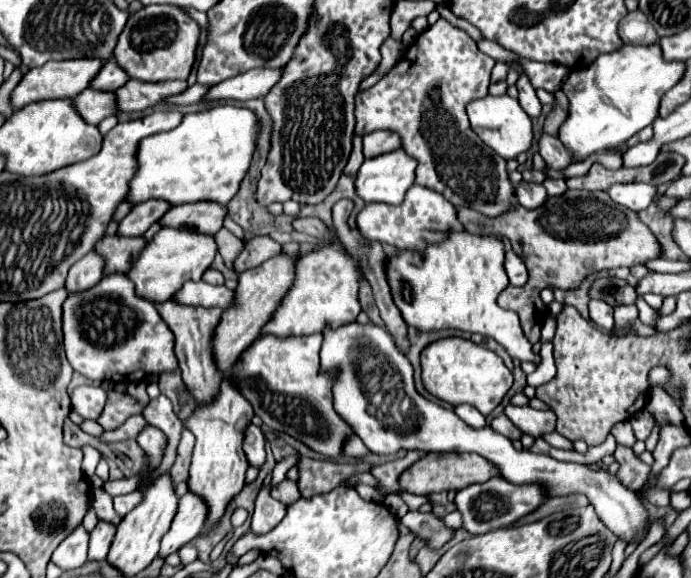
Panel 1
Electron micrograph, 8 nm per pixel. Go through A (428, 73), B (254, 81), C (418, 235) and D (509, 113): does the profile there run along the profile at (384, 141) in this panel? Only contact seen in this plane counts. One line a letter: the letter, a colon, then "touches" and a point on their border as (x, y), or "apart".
A: touches (387, 130)
B: apart
C: apart
D: apart

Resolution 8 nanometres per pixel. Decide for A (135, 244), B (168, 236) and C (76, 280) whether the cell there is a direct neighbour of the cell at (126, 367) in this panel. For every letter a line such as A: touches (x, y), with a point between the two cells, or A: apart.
A: touches (114, 273)
B: touches (135, 291)
C: touches (88, 288)

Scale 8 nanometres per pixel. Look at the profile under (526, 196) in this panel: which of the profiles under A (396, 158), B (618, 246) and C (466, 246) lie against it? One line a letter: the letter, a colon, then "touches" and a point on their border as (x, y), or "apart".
A: apart
B: touches (530, 208)
C: apart

